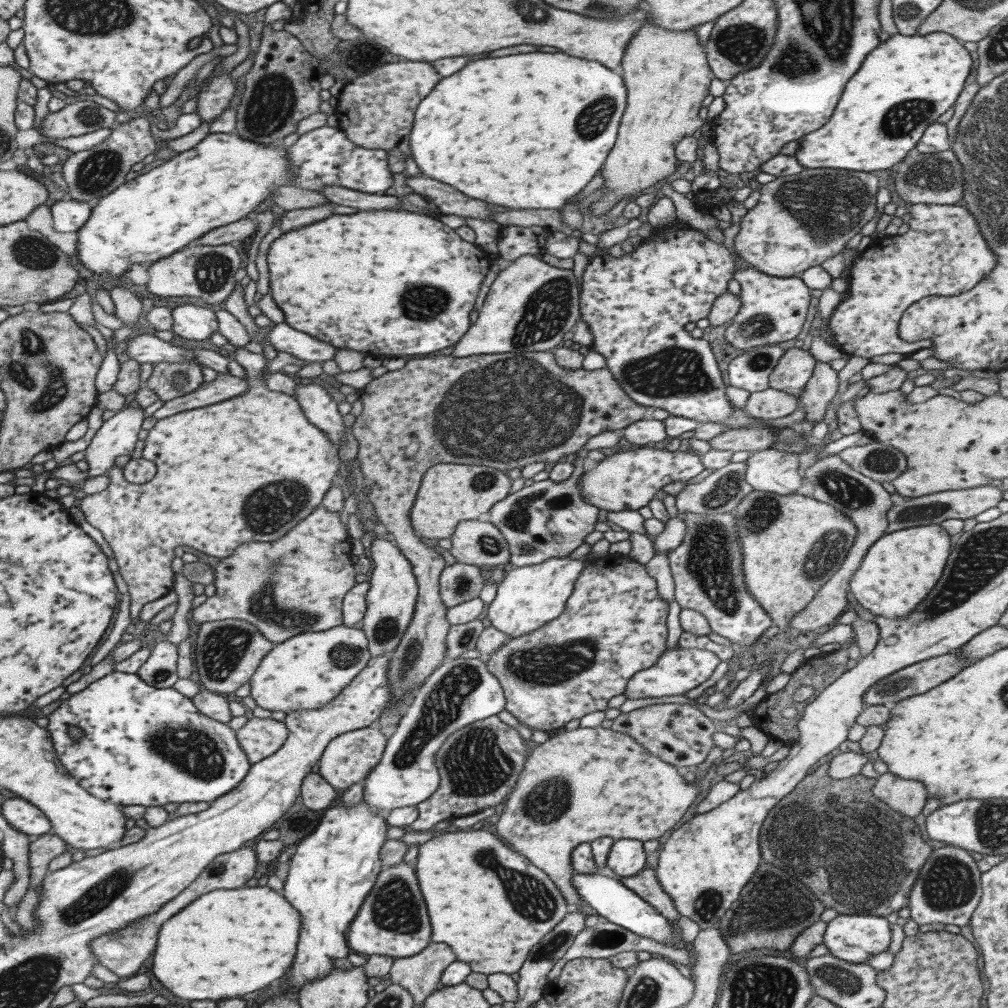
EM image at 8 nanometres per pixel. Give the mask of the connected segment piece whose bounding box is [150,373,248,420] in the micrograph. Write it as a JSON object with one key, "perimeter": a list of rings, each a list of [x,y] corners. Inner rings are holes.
{"perimeter":[[[217,373],[213,381],[201,383],[193,392],[166,400],[150,417],[155,418],[155,420],[161,420],[167,416],[174,415],[176,412],[217,404],[218,402],[223,402],[223,400],[239,396],[247,389],[248,382],[245,379]]]}

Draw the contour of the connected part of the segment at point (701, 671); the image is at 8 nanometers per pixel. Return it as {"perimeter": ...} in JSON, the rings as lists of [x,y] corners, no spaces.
{"perimeter":[[[678,648],[665,649],[657,662],[649,668],[636,672],[627,681],[622,694],[625,698],[659,698],[659,696],[677,696],[684,692],[691,691],[698,684],[705,682],[715,666],[719,664],[718,656],[708,650],[700,648]]]}

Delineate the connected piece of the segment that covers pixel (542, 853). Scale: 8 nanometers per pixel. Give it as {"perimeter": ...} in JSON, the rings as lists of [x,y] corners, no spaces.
{"perimeter":[[[599,725],[563,730],[538,744],[526,757],[515,786],[506,796],[496,831],[503,840],[507,840],[509,848],[527,858],[553,881],[571,911],[579,908],[577,903],[581,902],[570,883],[575,873],[570,863],[571,851],[575,846],[605,836],[613,840],[633,839],[641,842],[659,838],[685,814],[701,792],[699,785],[686,783],[673,766],[652,755],[628,734]]]}

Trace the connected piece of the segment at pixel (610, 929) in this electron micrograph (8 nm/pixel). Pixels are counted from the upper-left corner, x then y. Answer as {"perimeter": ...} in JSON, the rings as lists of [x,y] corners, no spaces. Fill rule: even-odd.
{"perimeter":[[[600,919],[598,923],[591,927],[583,927],[572,940],[571,946],[565,951],[565,954],[557,961],[553,968],[551,968],[550,972],[546,975],[546,980],[551,982],[557,976],[559,976],[559,972],[561,972],[561,968],[563,968],[563,964],[572,958],[609,958],[614,954],[619,954],[621,952],[627,951],[639,951],[645,950],[645,952],[653,953],[656,956],[662,955],[667,957],[671,962],[680,964],[682,966],[690,966],[690,958],[687,955],[687,952],[684,948],[672,948],[671,946],[665,946],[664,944],[659,944],[655,942],[653,939],[639,936],[613,924],[611,922],[607,922],[606,920]]]}

